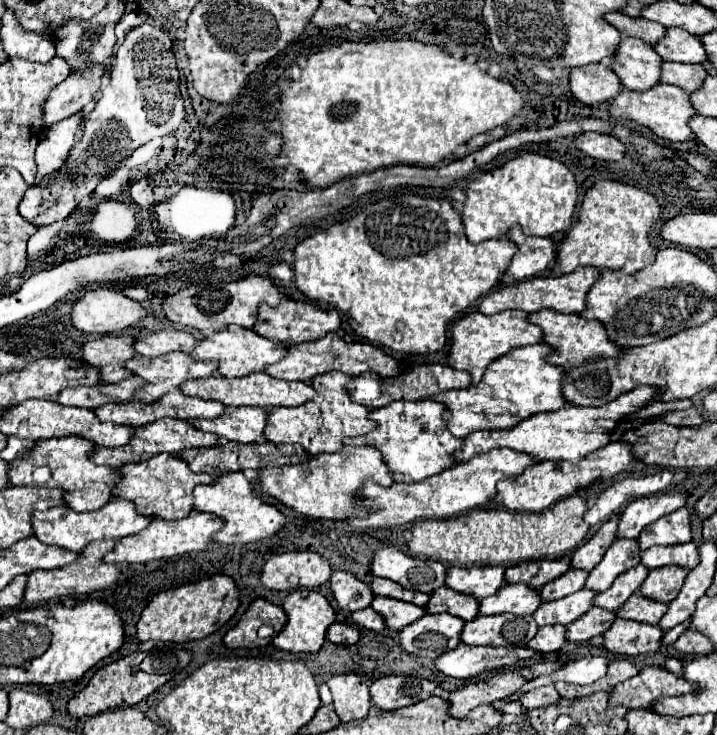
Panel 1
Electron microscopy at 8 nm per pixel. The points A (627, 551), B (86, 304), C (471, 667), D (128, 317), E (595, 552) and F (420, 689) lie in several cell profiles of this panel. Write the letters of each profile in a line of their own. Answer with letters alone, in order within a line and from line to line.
A
B D
C
E
F

